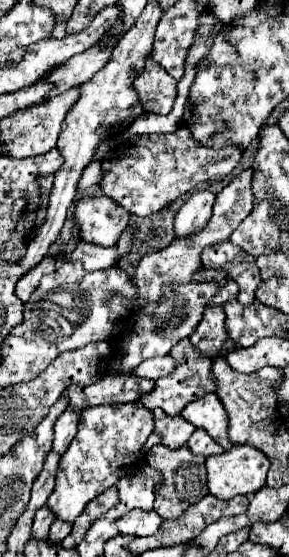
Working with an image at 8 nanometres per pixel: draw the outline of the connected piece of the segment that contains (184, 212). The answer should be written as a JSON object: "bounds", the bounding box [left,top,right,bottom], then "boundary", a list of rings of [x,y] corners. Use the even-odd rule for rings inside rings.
{"bounds":[175,189,217,237],"boundary":[[[207,189],[205,191],[195,191],[189,197],[189,201],[175,215],[177,237],[191,235],[193,231],[199,231],[199,227],[203,227],[211,219],[215,199],[217,199],[217,195],[207,191]]]}

